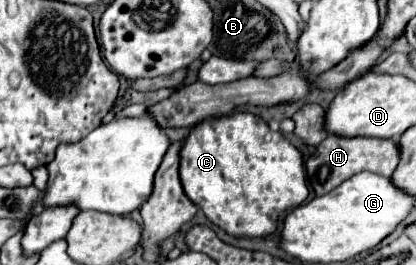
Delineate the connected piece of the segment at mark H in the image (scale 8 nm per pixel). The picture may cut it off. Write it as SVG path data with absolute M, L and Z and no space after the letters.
M327 135L323 143L319 143L317 151L307 161L307 175L313 185L315 195L325 195L333 191L337 185L353 177L361 171L371 171L379 175L391 177L393 171L399 165L399 141L397 139L377 139L377 137L339 137L339 135Z

